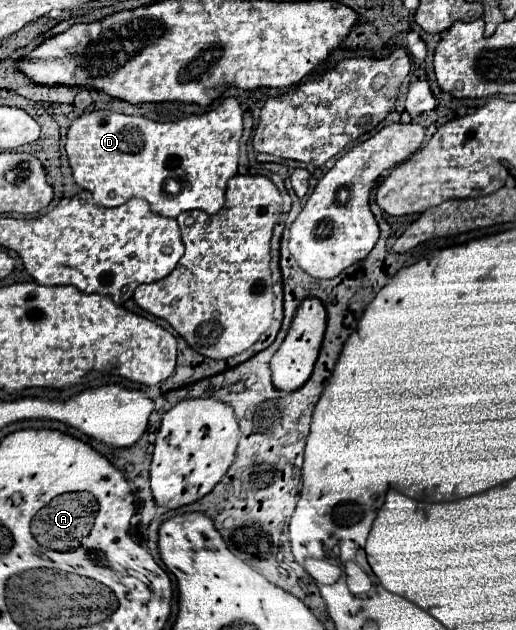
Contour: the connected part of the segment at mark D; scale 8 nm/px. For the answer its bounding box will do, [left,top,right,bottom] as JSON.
[66,98,242,218]

